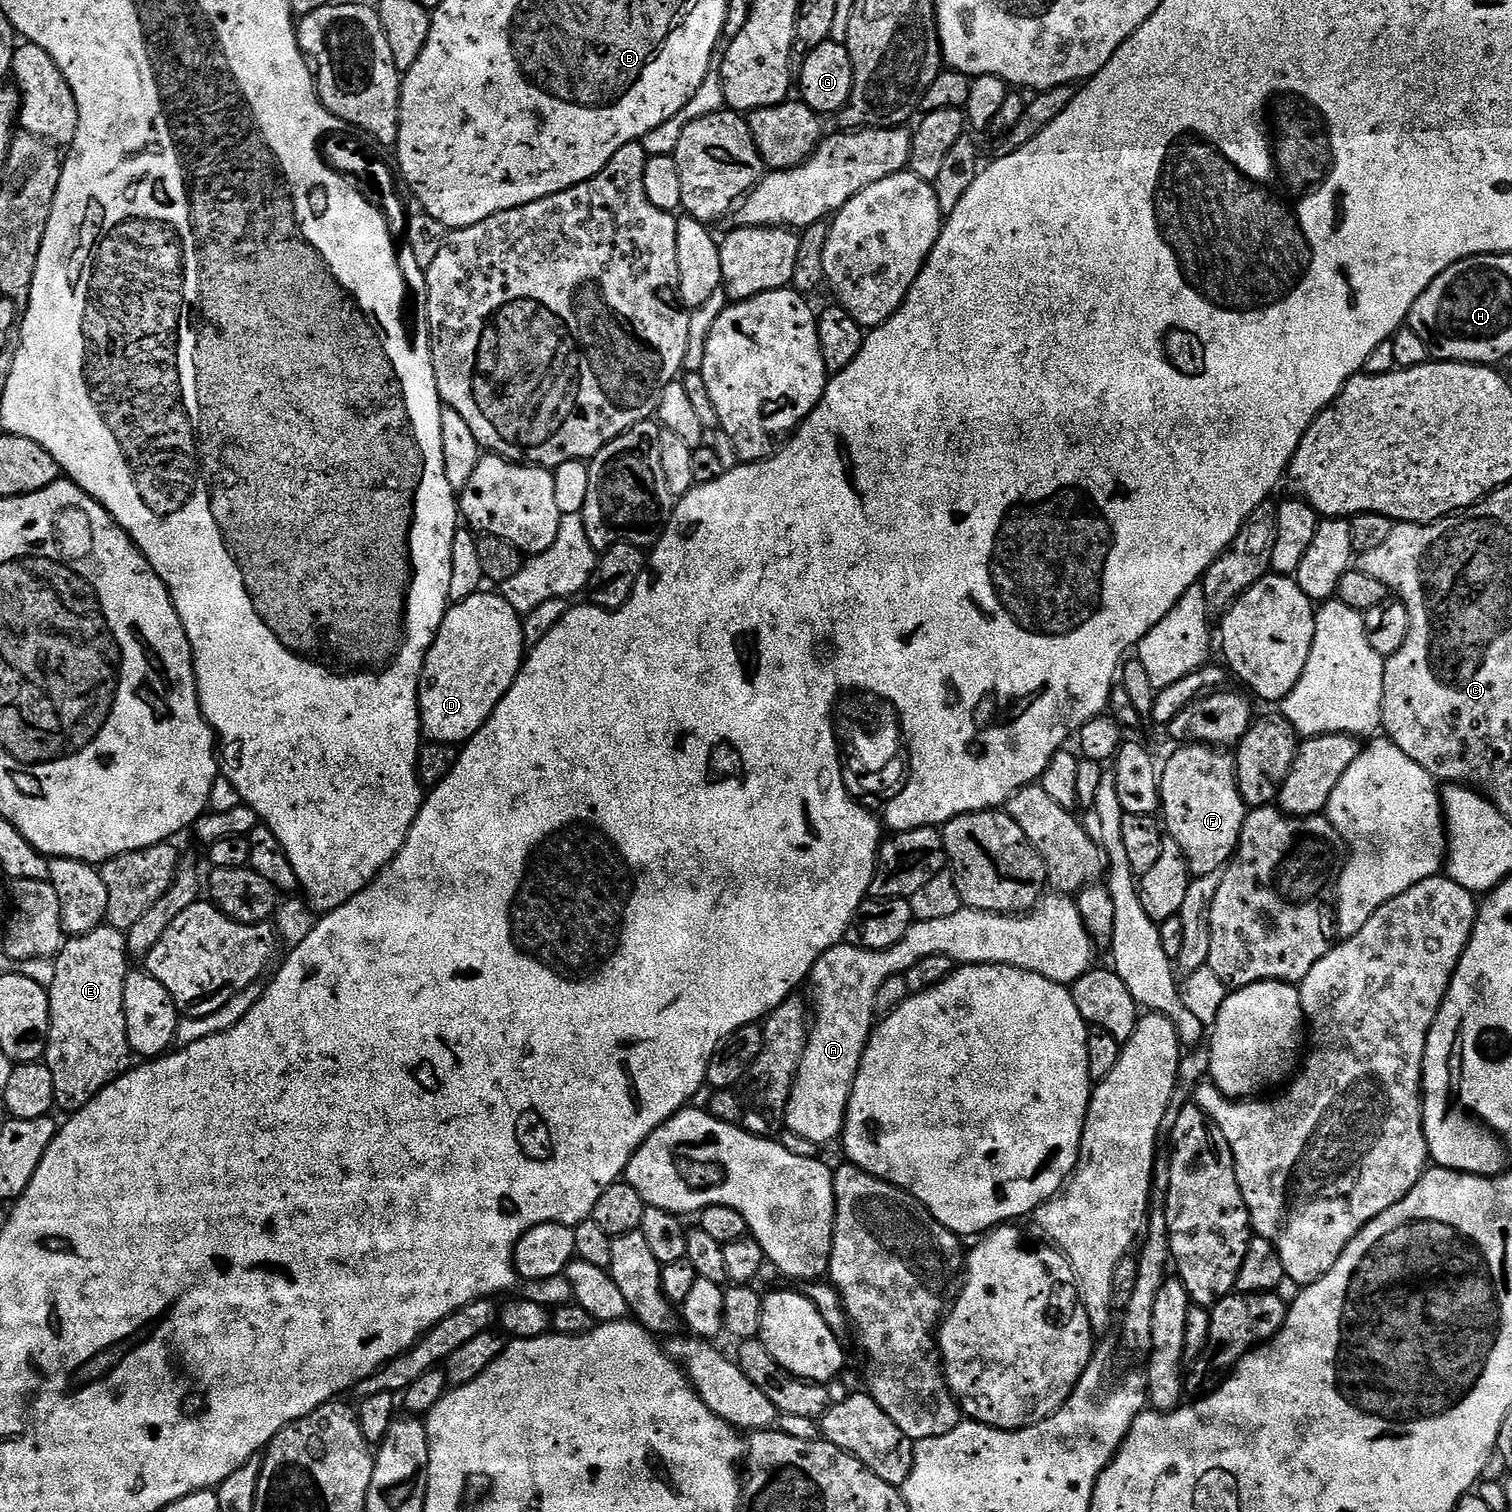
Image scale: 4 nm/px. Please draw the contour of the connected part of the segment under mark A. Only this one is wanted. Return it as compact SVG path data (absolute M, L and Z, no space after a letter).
M1068 894L1045 895L1031 912L1023 914L980 912L976 908L961 906L958 914L950 914L950 918L916 920L910 926L910 930L906 930L906 938L902 938L902 942L877 952L855 948L847 942L835 944L818 958L818 962L812 968L810 985L812 984L811 1003L814 1005L814 1015L810 1020L808 1041L798 1066L798 1074L790 1090L790 1102L786 1106L784 1123L787 1131L799 1134L800 1137L821 1146L827 1146L831 1140L841 1139L854 1078L858 1074L862 1054L866 1050L868 1040L872 1036L874 1021L877 1019L874 998L878 995L882 982L886 982L892 976L903 976L906 970L910 970L910 966L914 966L914 962L922 962L922 958L930 958L932 954L946 954L960 966L1005 964L1030 970L1034 974L1042 974L1042 978L1050 978L1050 982L1071 986L1082 973L1093 967L1092 952L1094 953L1092 935L1082 922L1082 914L1078 914L1075 899Z

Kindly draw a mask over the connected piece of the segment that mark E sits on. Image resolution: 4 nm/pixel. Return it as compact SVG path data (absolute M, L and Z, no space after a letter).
M101 926L90 930L90 934L65 939L54 961L54 984L47 988L50 1026L43 1063L47 1064L54 1078L56 1108L64 1111L64 1114L71 1114L82 1110L82 1106L89 1104L94 1096L124 1075L134 1064L134 1053L126 1034L126 1010L122 1006L122 993L126 991L126 978L130 971L128 938L117 928Z

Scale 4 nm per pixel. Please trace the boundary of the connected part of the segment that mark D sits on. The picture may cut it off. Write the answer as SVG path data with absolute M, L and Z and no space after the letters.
M481 590L473 594L465 600L455 601L449 607L448 612L444 615L444 621L438 631L434 642L430 646L430 650L426 654L426 662L422 670L422 678L420 679L420 726L423 735L427 737L433 744L451 744L453 746L463 746L474 738L474 734L478 734L478 730L484 728L485 722L494 714L494 710L498 706L498 702L502 702L502 698L510 690L510 686L516 680L516 675L520 672L520 667L524 665L526 659L526 645L524 641L524 620L521 613L517 612L511 602L509 602L499 591L488 592L489 590Z

